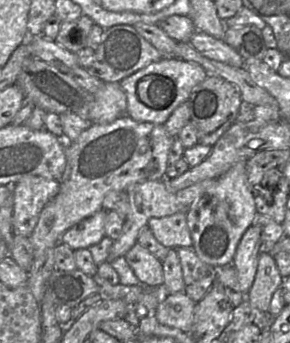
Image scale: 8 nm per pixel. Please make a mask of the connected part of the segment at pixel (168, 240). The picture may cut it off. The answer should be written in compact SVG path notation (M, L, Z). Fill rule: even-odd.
M186 212L152 217L147 226L156 240L167 248L192 247Z

